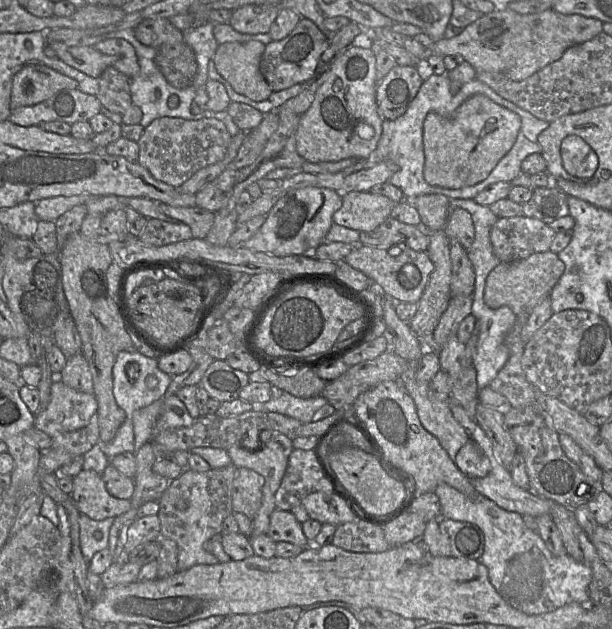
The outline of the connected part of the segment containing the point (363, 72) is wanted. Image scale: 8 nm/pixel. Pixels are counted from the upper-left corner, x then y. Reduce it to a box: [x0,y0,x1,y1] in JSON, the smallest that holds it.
[296,31,383,163]

